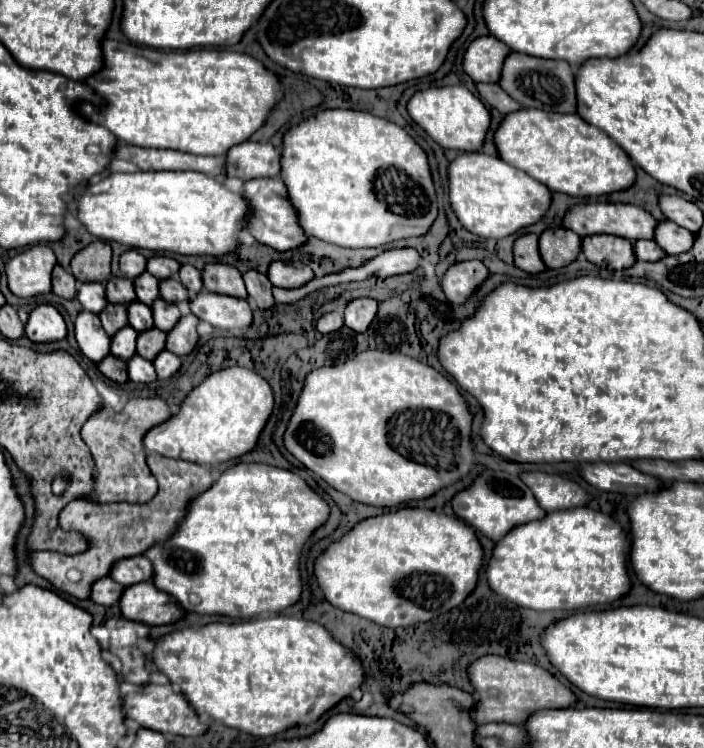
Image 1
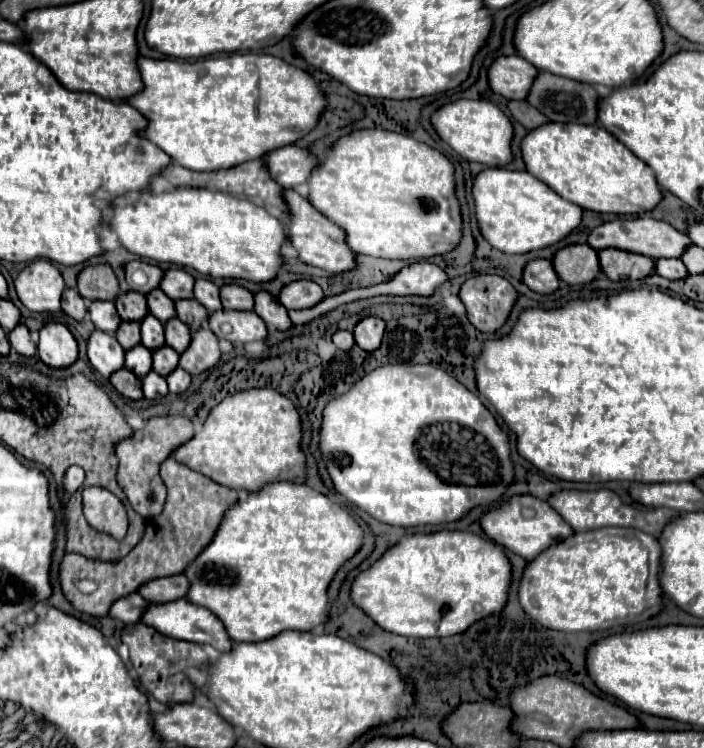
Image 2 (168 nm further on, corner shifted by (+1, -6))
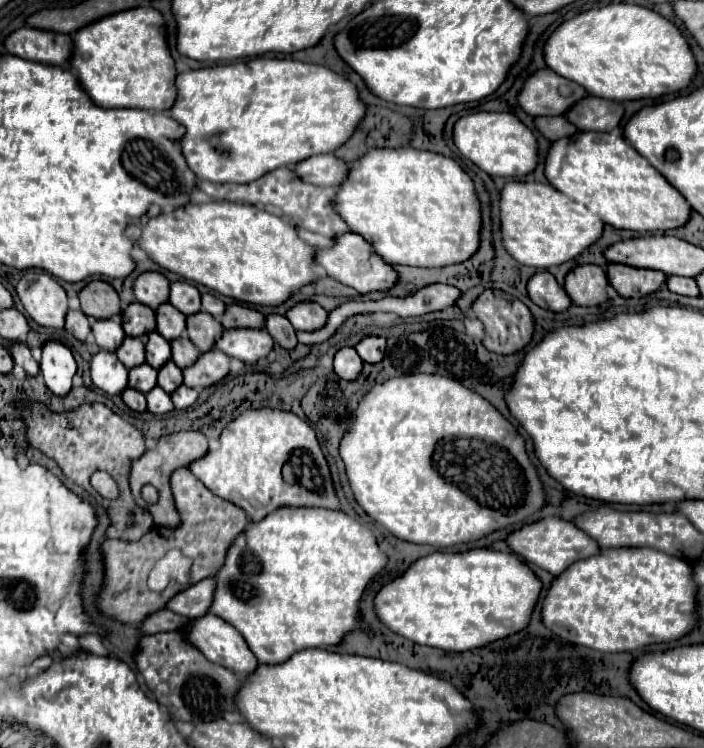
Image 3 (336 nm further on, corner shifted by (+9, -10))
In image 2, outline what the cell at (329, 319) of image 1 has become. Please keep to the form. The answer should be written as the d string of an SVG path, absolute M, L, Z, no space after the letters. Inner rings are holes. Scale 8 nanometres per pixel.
M338 331L338 333L334 333L332 341L334 341L334 345L336 345L338 349L342 349L342 351L350 351L350 349L356 345L354 335L352 335L350 331Z

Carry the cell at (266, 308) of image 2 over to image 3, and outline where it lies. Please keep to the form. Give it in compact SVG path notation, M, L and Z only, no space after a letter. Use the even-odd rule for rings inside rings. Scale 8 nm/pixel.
M266 315L266 323L264 323L264 329L270 331L272 339L284 347L284 349L292 349L296 347L296 329L292 327L292 323L288 323L288 319L284 315Z

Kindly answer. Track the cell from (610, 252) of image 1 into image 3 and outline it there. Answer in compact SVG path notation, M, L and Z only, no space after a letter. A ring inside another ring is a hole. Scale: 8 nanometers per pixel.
M608 263L606 275L608 275L608 283L622 297L644 297L646 293L656 291L666 281L666 275L660 271L634 269L618 263Z

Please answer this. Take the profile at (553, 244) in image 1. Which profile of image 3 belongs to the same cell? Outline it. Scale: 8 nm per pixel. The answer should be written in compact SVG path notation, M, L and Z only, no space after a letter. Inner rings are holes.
M578 265L564 277L564 289L576 305L598 305L606 301L606 283L606 273L598 265Z

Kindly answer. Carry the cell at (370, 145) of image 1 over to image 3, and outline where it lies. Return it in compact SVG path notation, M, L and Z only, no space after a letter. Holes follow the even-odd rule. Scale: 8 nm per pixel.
M414 147L368 149L356 163L348 163L346 179L336 187L332 207L354 233L376 247L376 255L392 265L446 267L466 261L478 249L480 209L474 183L454 159L432 151Z

